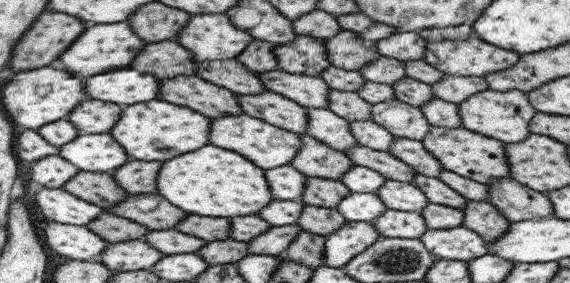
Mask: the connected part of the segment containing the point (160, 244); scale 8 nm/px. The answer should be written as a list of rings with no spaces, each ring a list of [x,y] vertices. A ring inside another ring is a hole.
[[[165,229],[165,231],[149,231],[145,235],[145,243],[149,243],[153,249],[165,253],[165,255],[173,255],[173,253],[193,253],[197,249],[201,249],[206,241],[197,239],[193,235],[185,235],[173,229]]]

